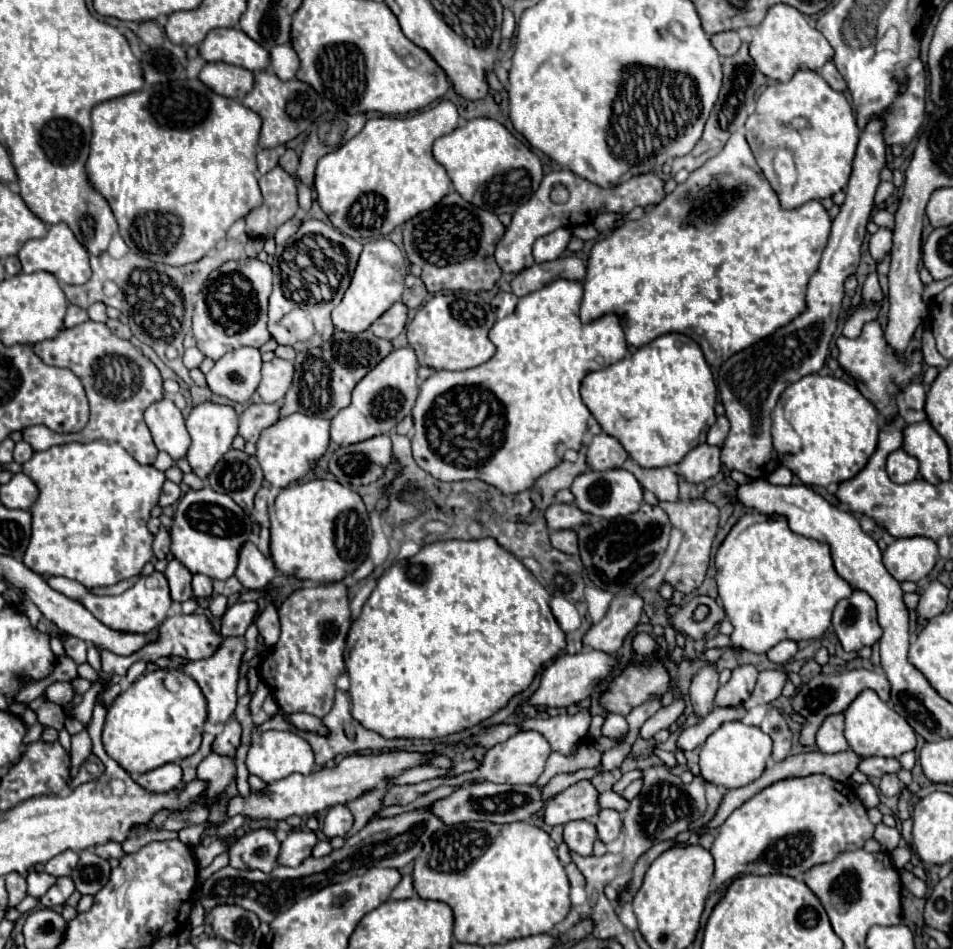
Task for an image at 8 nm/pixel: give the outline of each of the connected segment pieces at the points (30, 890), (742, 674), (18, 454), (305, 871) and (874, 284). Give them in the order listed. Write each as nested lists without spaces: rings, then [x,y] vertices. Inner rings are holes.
[[[29,870],[25,880],[27,880],[27,894],[33,896],[33,898],[41,898],[55,884],[57,878],[51,876],[51,874],[45,874],[45,872]]]
[[[739,666],[733,670],[731,680],[717,690],[715,706],[717,708],[737,708],[751,698],[751,692],[757,682],[755,666]]]
[[[21,440],[21,442],[15,444],[15,448],[13,448],[13,460],[15,460],[17,464],[27,462],[31,456],[33,456],[33,450],[31,450],[31,446],[29,446],[27,442]]]
[[[431,804],[389,818],[373,818],[363,830],[347,838],[343,848],[333,850],[323,858],[307,858],[307,862],[297,868],[277,866],[275,870],[271,870],[271,874],[263,874],[259,870],[235,870],[231,866],[225,866],[201,884],[203,892],[199,894],[199,900],[205,910],[217,904],[237,904],[245,910],[255,912],[261,922],[271,922],[275,914],[287,910],[299,898],[305,898],[309,892],[321,890],[331,882],[343,882],[347,878],[365,874],[369,868],[375,866],[397,870],[407,866],[421,854],[423,844],[439,826],[443,826],[443,820],[431,810]]]
[[[877,272],[869,274],[865,286],[863,286],[863,298],[865,300],[883,300],[883,292],[881,292],[881,286],[879,286],[879,278],[877,278]]]

